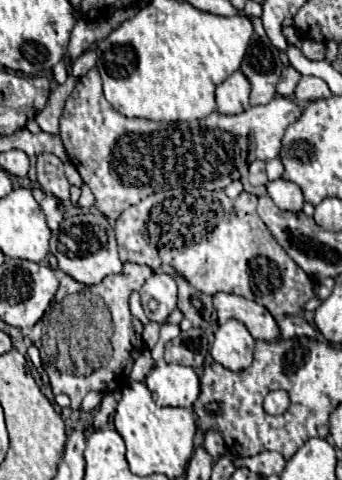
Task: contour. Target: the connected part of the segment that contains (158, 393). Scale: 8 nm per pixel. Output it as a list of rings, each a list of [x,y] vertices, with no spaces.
[[[158,363],[152,373],[146,377],[146,387],[152,393],[152,399],[158,407],[186,407],[190,409],[194,405],[194,401],[200,395],[200,381],[194,369],[178,365],[178,363]]]

